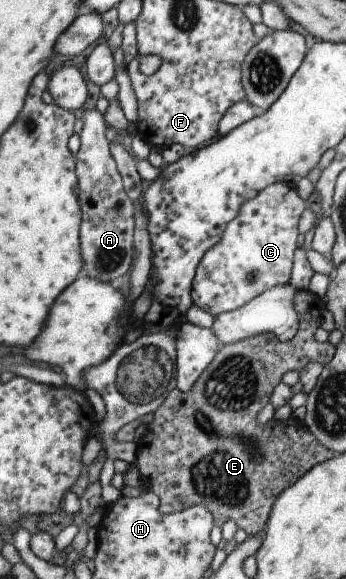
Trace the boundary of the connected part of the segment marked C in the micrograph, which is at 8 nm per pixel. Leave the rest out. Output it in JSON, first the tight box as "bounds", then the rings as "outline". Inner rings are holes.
{"bounds":[190,182,305,317],"outline":[[[282,182],[266,186],[251,200],[242,203],[237,216],[224,228],[220,241],[203,254],[196,266],[190,292],[192,304],[214,317],[247,304],[266,290],[291,282],[297,220],[304,208],[305,201],[299,198],[294,186]]]}

